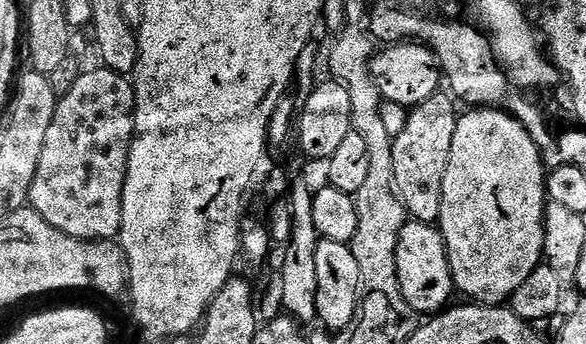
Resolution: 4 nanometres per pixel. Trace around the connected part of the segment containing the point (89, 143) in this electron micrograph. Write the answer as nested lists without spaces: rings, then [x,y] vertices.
[[[86,69],[71,92],[58,97],[28,200],[47,224],[67,236],[86,240],[113,240],[121,233],[123,184],[133,143],[132,81],[114,70],[100,69]]]

